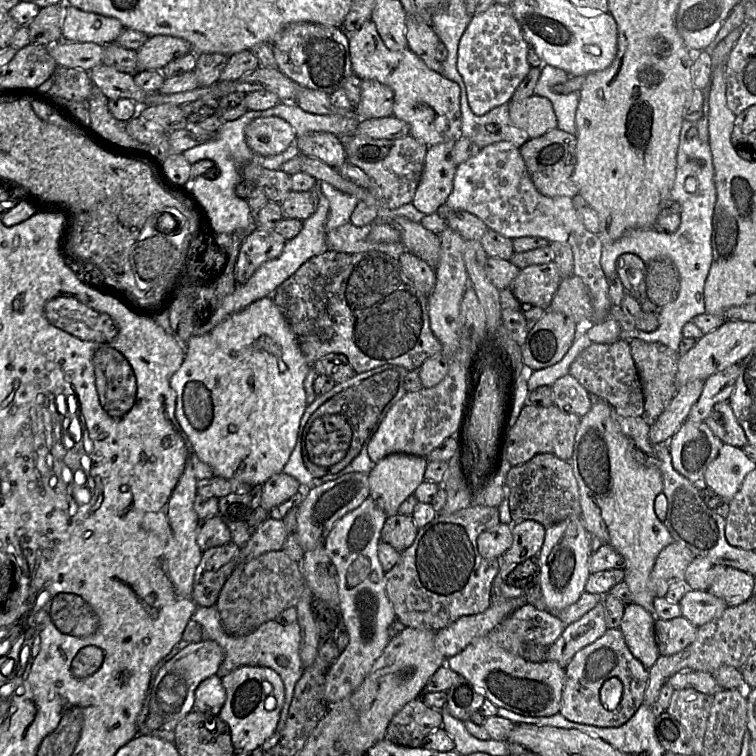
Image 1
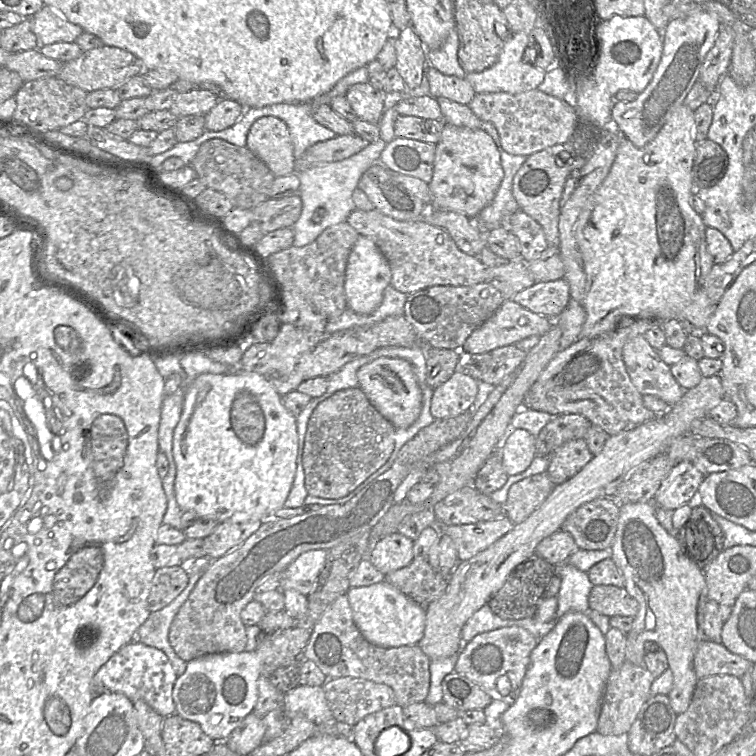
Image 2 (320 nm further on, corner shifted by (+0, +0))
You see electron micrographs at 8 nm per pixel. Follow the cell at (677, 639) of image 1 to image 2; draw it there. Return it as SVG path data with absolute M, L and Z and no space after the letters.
M702 637L694 657L698 679L711 675L732 675L741 679L752 671L754 663L730 652L721 642Z

